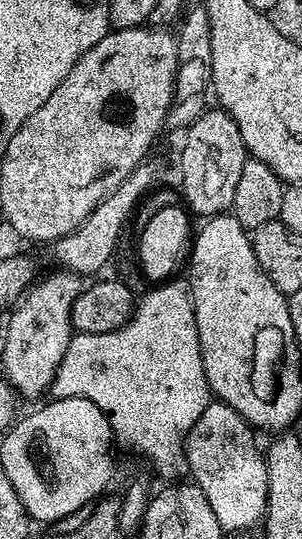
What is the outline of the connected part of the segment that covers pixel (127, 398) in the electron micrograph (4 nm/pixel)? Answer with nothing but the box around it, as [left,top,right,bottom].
[49,282,212,482]

